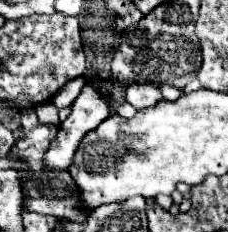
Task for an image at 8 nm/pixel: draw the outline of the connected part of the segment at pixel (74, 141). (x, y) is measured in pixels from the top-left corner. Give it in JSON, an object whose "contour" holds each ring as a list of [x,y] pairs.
{"contour":[[[85,84],[81,94],[71,106],[69,118],[61,124],[57,138],[51,142],[45,154],[47,168],[69,168],[73,154],[81,142],[81,138],[91,130],[97,128],[109,116],[109,102],[103,90],[97,84]]]}

